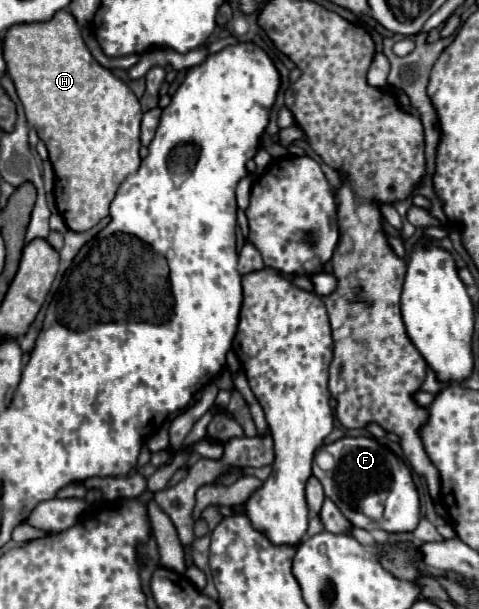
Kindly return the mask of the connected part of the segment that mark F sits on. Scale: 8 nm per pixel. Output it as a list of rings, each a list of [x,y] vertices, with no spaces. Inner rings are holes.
[[[341,438],[333,444],[323,446],[333,458],[335,458],[335,468],[333,470],[321,470],[317,464],[313,464],[313,476],[321,482],[325,496],[335,502],[335,506],[341,510],[341,514],[357,528],[373,530],[381,528],[385,532],[413,532],[415,526],[419,524],[421,512],[419,512],[419,496],[411,478],[409,468],[405,466],[403,460],[399,460],[391,450],[381,446],[375,438]],[[373,492],[385,492],[385,512],[383,520],[375,522],[367,518],[359,510],[359,502]],[[385,526],[385,528],[383,528]]]

